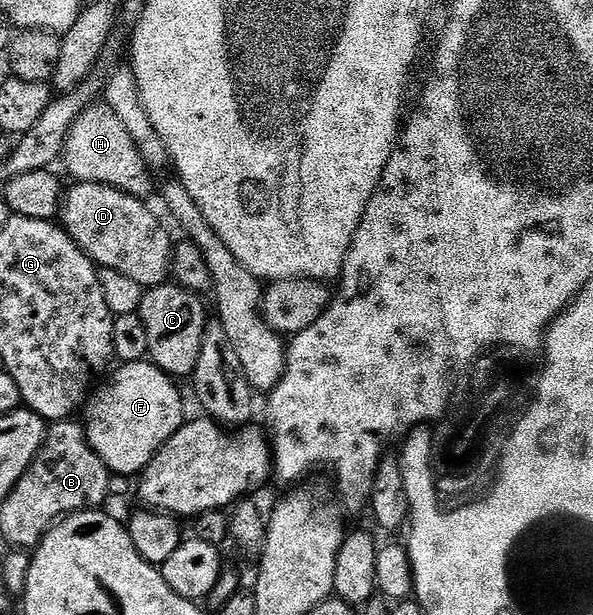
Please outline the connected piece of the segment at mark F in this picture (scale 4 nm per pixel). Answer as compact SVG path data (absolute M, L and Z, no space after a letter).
M150 360L128 361L118 368L88 396L81 424L87 430L87 441L93 451L112 474L139 475L184 424L183 397L175 386L178 384Z

